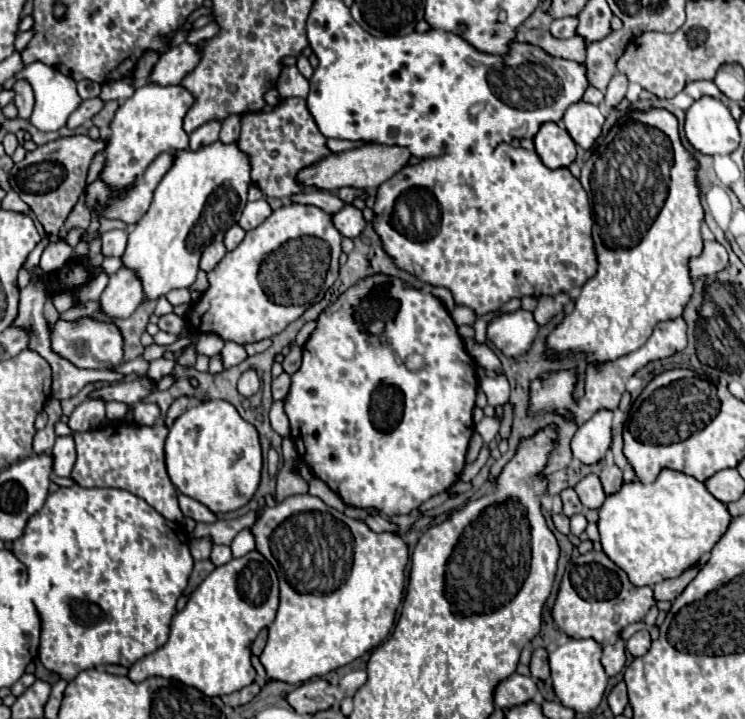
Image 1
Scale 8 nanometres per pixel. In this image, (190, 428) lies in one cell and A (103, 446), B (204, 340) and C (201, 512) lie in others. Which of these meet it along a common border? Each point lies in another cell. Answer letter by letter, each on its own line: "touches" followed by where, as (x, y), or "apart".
A: touches (165, 463)
B: apart
C: touches (198, 501)

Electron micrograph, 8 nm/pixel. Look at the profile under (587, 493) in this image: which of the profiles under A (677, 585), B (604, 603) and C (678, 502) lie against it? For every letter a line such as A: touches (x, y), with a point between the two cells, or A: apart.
A: apart
B: apart
C: touches (602, 502)

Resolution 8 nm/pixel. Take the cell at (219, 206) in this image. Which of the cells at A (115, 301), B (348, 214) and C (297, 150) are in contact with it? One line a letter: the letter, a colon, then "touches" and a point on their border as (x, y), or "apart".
A: touches (137, 279)
B: apart
C: touches (247, 159)

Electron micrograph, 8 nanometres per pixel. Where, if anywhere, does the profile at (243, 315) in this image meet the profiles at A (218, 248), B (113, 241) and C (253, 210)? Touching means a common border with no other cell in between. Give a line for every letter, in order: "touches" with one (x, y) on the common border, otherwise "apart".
A: touches (218, 263)
B: apart
C: touches (260, 223)

